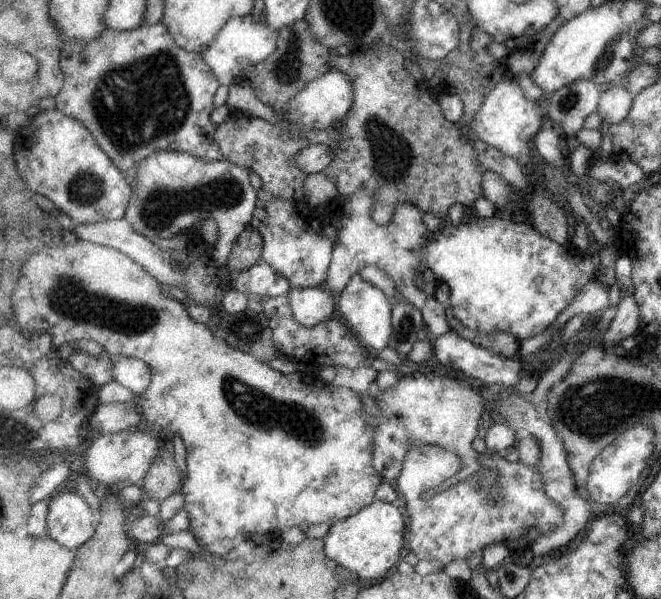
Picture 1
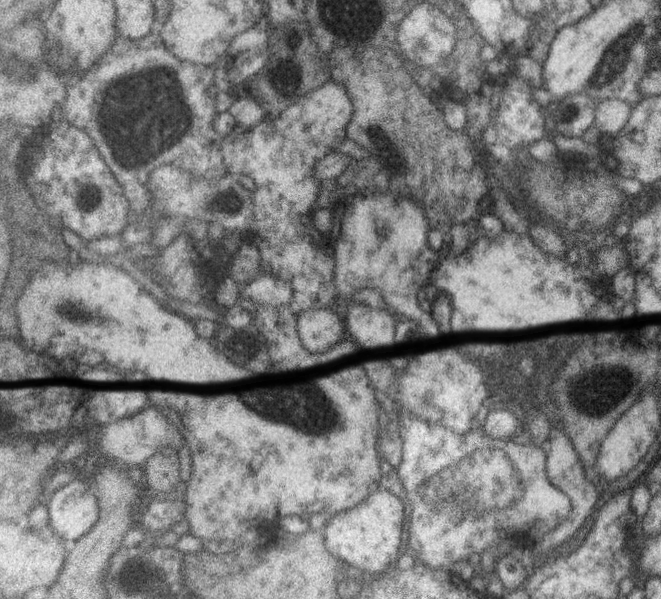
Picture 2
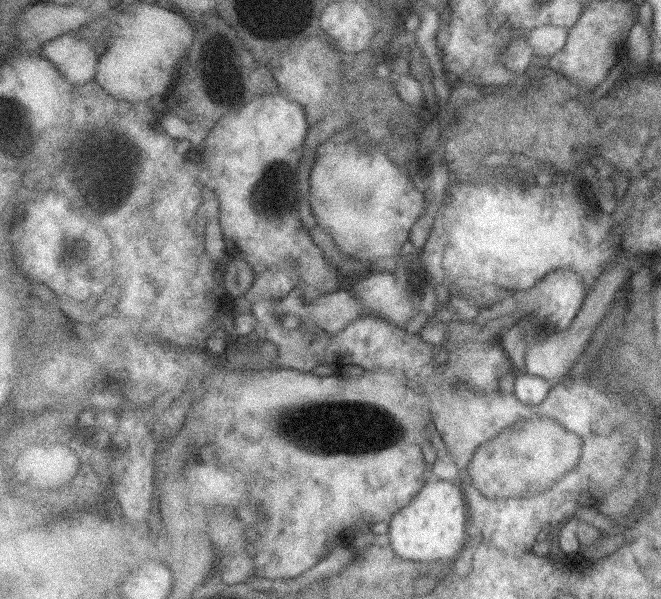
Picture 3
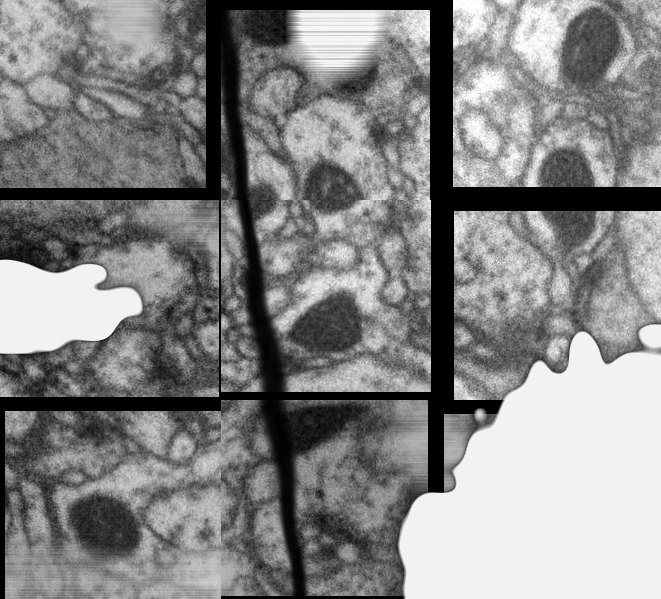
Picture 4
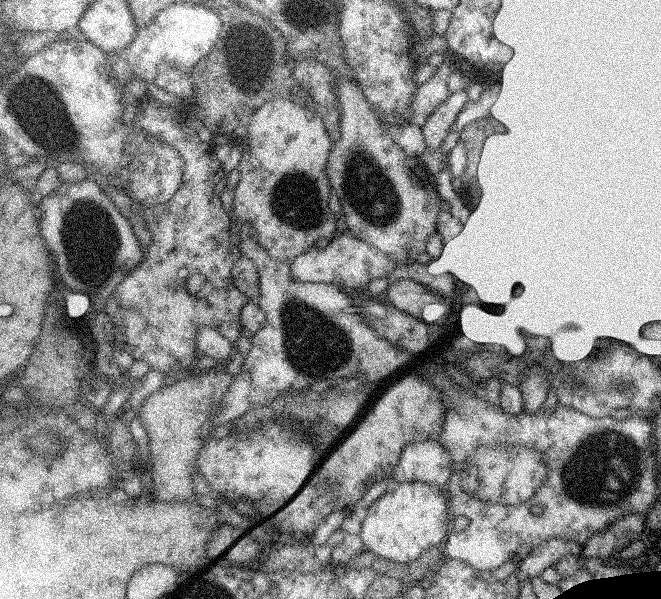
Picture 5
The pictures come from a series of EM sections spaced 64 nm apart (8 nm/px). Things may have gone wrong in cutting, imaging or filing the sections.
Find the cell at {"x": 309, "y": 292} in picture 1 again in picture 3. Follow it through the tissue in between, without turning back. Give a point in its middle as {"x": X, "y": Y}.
{"x": 333, "y": 312}

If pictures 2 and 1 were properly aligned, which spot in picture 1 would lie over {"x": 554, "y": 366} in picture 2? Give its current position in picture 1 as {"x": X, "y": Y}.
{"x": 555, "y": 384}

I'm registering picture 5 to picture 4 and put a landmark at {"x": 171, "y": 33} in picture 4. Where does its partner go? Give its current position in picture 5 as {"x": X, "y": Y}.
{"x": 451, "y": 29}

